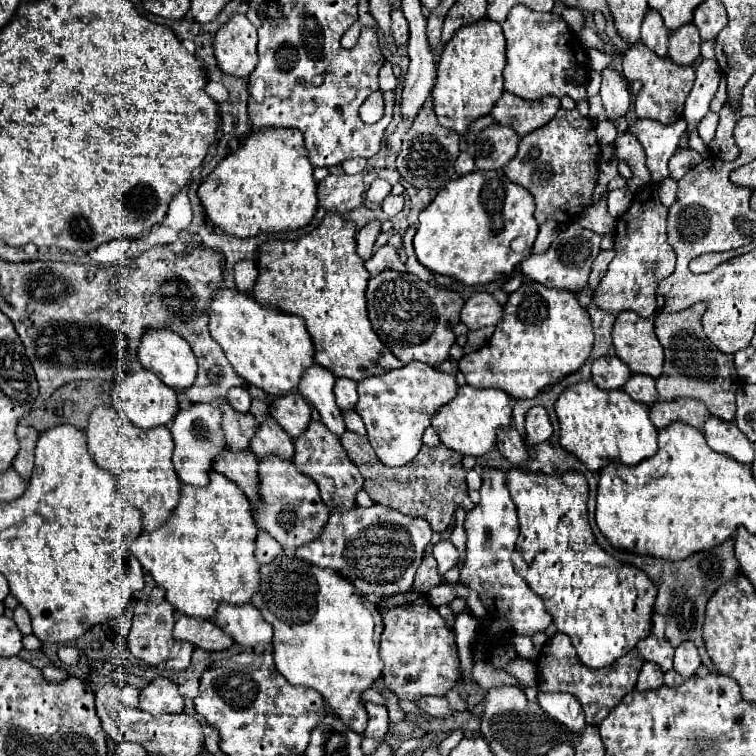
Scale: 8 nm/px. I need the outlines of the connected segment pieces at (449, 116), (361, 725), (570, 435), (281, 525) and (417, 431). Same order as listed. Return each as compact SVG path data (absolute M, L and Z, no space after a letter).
M481 19L473 25L461 27L441 53L437 83L431 91L433 109L439 123L463 135L471 121L489 115L493 105L503 95L503 67L505 37L499 23Z
M279 557L261 567L261 589L251 603L275 629L273 655L277 671L293 685L315 689L331 709L359 735L367 725L361 699L383 671L379 637L383 621L375 605L365 603L355 585L331 569L321 569L297 557Z
M593 381L567 387L555 403L561 425L561 447L577 455L597 473L609 463L637 465L657 453L657 429L649 421L649 407L633 401L625 391L603 391Z
M269 455L267 459L259 461L259 493L261 493L261 509L253 511L255 523L259 529L267 531L275 537L281 547L297 549L321 535L331 511L323 503L319 495L317 483L313 479L297 473L293 461Z
M413 361L403 365L401 369L393 369L381 375L365 377L357 383L359 403L355 411L361 415L371 447L383 465L395 467L409 463L421 449L421 437L425 429L431 425L431 417L447 405L457 395L457 379L455 375L443 373L431 365L421 361Z

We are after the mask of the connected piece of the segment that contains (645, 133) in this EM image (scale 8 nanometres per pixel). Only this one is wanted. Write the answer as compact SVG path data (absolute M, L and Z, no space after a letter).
M637 119L629 125L629 133L637 137L641 147L647 155L647 169L651 171L651 177L655 183L669 177L667 161L677 151L679 139L685 131L687 123L679 119L673 125L661 125L653 119Z

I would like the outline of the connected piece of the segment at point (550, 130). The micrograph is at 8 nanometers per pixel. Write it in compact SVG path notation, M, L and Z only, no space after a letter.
M559 109L557 115L541 129L525 135L519 141L519 151L503 171L509 181L525 187L535 199L535 219L545 223L555 219L567 223L569 217L577 217L579 211L591 205L591 195L597 185L597 163L589 149L597 149L595 123L583 117L577 109Z

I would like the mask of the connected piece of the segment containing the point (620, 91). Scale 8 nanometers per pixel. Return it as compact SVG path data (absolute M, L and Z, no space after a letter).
M605 69L601 75L603 75L601 99L603 99L605 117L607 121L615 123L629 109L629 89L627 83L613 69Z

